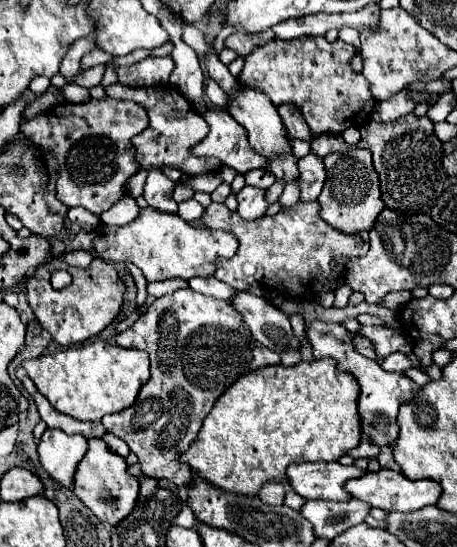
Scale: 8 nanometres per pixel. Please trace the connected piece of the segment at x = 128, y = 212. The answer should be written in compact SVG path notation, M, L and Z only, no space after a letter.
M124 194L110 210L106 210L100 216L100 220L110 226L124 226L124 224L130 224L138 216L138 212L140 212L140 208L138 208L136 200L128 194Z

